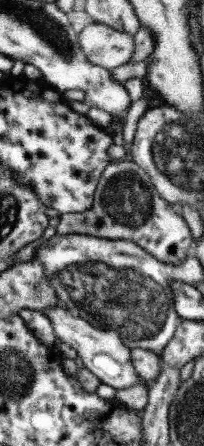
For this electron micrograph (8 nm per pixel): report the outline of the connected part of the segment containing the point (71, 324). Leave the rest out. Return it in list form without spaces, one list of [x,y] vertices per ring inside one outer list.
[[[63,306],[48,308],[42,314],[48,318],[53,334],[59,341],[66,343],[76,351],[76,356],[81,359],[85,369],[89,370],[101,384],[109,385],[113,389],[127,389],[131,385],[146,386],[146,381],[141,380],[135,372],[131,362],[130,349],[121,343],[117,332],[103,331],[93,327],[81,314],[68,311]]]

